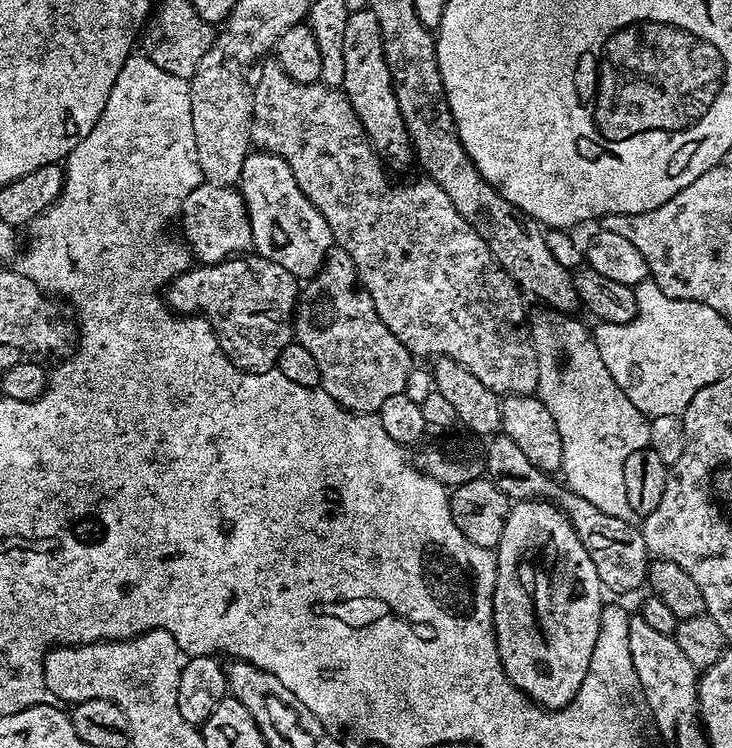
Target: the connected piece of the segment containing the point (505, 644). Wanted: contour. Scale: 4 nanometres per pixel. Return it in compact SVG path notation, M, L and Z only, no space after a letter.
M522 500L509 507L506 530L495 554L496 641L504 669L542 707L565 708L578 694L590 670L590 658L600 634L600 619L606 614L604 583L598 578L598 570L594 570L594 562L586 554L586 546L582 546L568 515L546 500Z

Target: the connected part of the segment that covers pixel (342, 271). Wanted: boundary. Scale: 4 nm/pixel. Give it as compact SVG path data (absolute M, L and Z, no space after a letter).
M344 264L331 268L327 269L328 281L308 321L301 328L299 325L298 340L320 362L323 391L330 393L350 412L376 414L386 398L394 398L405 391L414 367L414 357L382 320L371 294L358 283L353 269L351 272Z

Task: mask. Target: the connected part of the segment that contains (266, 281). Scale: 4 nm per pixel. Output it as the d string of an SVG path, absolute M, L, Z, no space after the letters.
M241 254L235 258L221 260L219 264L210 264L207 266L198 266L193 270L189 270L184 275L176 278L175 282L171 285L170 293L172 292L172 300L170 296L170 304L177 313L180 314L203 314L205 317L211 318L213 321L218 322L218 332L221 337L226 341L227 347L234 353L234 359L245 372L271 372L280 363L280 355L282 350L286 350L286 346L293 343L294 340L294 324L292 328L292 315L296 312L296 299L300 296L300 288L298 285L297 277L292 275L290 270L286 270L281 264L276 263L275 260L264 256L252 256L253 254Z

